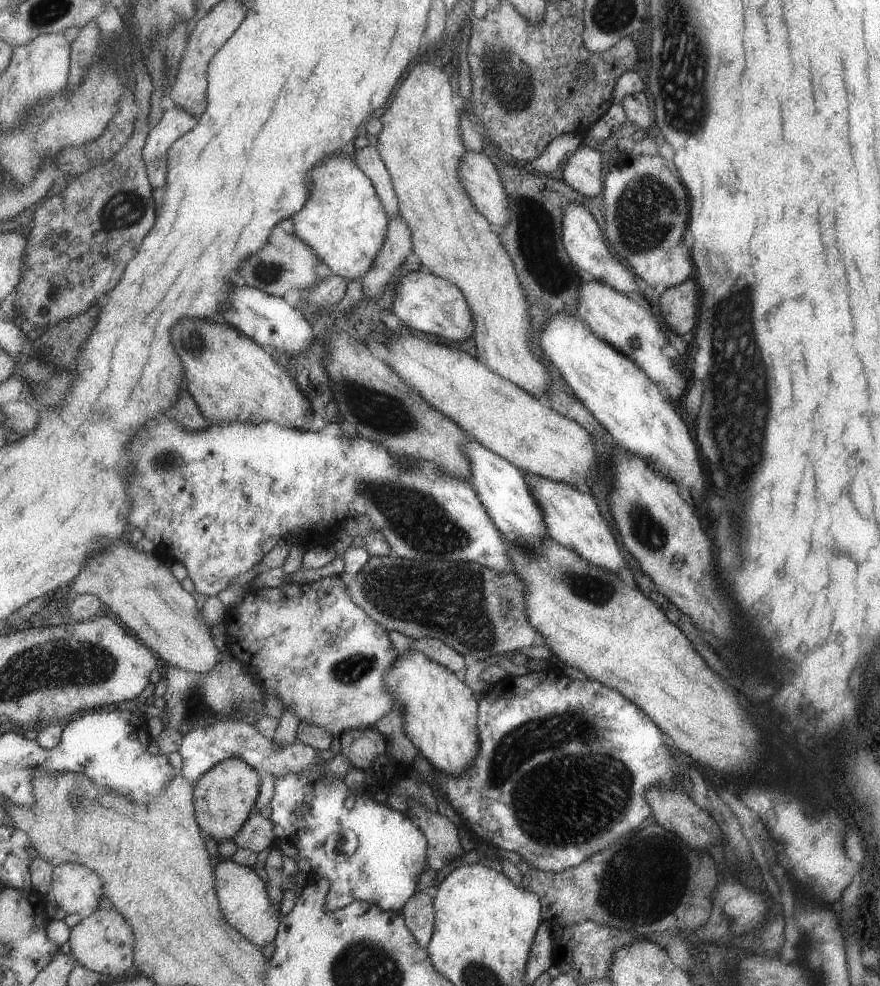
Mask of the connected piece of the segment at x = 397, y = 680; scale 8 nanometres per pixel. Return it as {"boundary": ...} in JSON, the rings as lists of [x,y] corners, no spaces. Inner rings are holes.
{"boundary":[[[409,652],[389,672],[389,686],[405,702],[405,728],[431,766],[447,776],[467,776],[481,758],[481,700],[459,678],[421,652]]]}

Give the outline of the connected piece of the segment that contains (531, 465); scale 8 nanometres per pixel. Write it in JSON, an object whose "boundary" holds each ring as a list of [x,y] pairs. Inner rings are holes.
{"boundary":[[[391,334],[391,338],[387,348],[393,358],[393,368],[405,374],[437,410],[459,422],[459,426],[469,430],[487,450],[507,458],[527,476],[541,476],[569,486],[595,476],[597,458],[593,442],[577,422],[571,422],[521,386],[485,368],[479,358],[461,352],[459,346],[429,344],[419,336],[399,338],[399,334]]]}

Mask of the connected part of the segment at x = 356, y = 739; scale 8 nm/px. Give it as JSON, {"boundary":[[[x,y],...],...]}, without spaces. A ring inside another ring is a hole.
{"boundary":[[[345,730],[341,734],[341,754],[351,758],[351,764],[359,770],[373,770],[373,764],[379,756],[387,754],[385,736],[375,730]]]}

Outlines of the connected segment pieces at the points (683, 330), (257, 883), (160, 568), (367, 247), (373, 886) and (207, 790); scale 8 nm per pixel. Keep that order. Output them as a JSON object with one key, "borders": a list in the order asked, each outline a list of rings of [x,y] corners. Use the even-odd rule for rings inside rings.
{"borders":[[[[687,280],[679,282],[677,286],[669,286],[661,290],[661,308],[663,320],[679,334],[687,336],[691,328],[695,328],[697,316],[697,298],[695,298],[695,282]]],[[[225,860],[215,866],[215,872],[217,872],[217,896],[221,900],[223,916],[261,950],[277,942],[277,936],[281,930],[281,912],[275,912],[273,900],[269,898],[267,882],[261,880],[255,868],[239,866],[231,860]]],[[[117,542],[111,550],[105,554],[93,558],[85,570],[75,578],[73,586],[67,588],[67,592],[59,594],[45,606],[41,612],[33,614],[31,618],[49,618],[63,608],[69,606],[69,602],[77,600],[79,596],[93,594],[101,598],[101,602],[121,618],[121,622],[137,634],[137,638],[151,648],[153,652],[167,662],[167,666],[187,670],[193,674],[211,674],[219,664],[225,662],[225,654],[231,652],[229,646],[219,648],[211,634],[211,622],[207,622],[203,610],[199,610],[199,604],[191,592],[183,588],[183,582],[175,578],[175,574],[169,568],[169,562],[159,558],[157,554],[145,554],[137,552],[133,544]]],[[[333,156],[323,164],[323,168],[313,172],[313,198],[305,210],[293,216],[293,224],[297,226],[297,234],[313,246],[333,274],[353,282],[363,280],[369,270],[377,266],[385,242],[389,242],[391,218],[383,208],[375,184],[355,164],[355,156]]],[[[325,764],[315,766],[311,770],[301,772],[287,772],[285,776],[277,776],[273,796],[271,796],[271,808],[273,808],[273,834],[275,834],[275,850],[283,854],[283,858],[301,862],[307,860],[311,864],[311,872],[319,876],[319,880],[325,880],[329,884],[331,894],[331,908],[345,908],[351,902],[371,902],[379,906],[381,910],[395,910],[403,912],[405,904],[413,894],[419,892],[419,880],[425,864],[429,862],[429,840],[421,826],[409,816],[399,810],[393,810],[389,804],[379,804],[375,800],[373,790],[359,792],[351,790],[341,776],[327,776]],[[353,798],[355,808],[345,808],[345,800]],[[301,804],[311,806],[311,812],[305,818],[299,818],[295,814],[295,808]]],[[[229,758],[219,762],[211,772],[207,772],[195,786],[195,808],[201,830],[213,838],[217,844],[225,838],[235,840],[235,834],[249,822],[253,806],[259,798],[263,774],[243,758]]]]}

